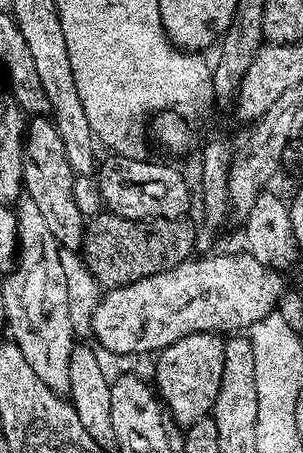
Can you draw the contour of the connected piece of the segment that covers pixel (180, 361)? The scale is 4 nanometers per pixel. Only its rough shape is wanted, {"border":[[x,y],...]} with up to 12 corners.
{"border":[[188,334],[157,353],[153,387],[173,423],[211,415],[226,340]]}

